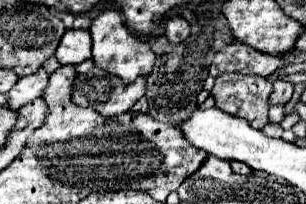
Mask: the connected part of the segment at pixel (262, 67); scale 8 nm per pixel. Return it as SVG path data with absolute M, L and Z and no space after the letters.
M234 42L216 52L212 64L210 64L210 76L220 76L224 72L250 72L262 78L272 76L282 66L282 56L264 54L258 50L252 50L246 44Z

